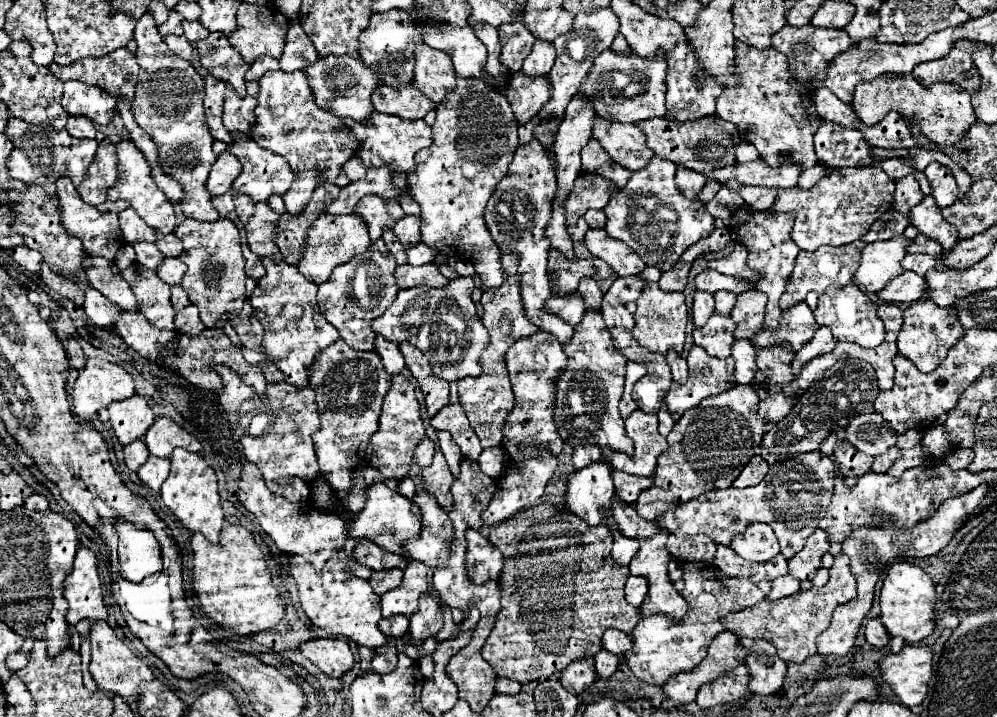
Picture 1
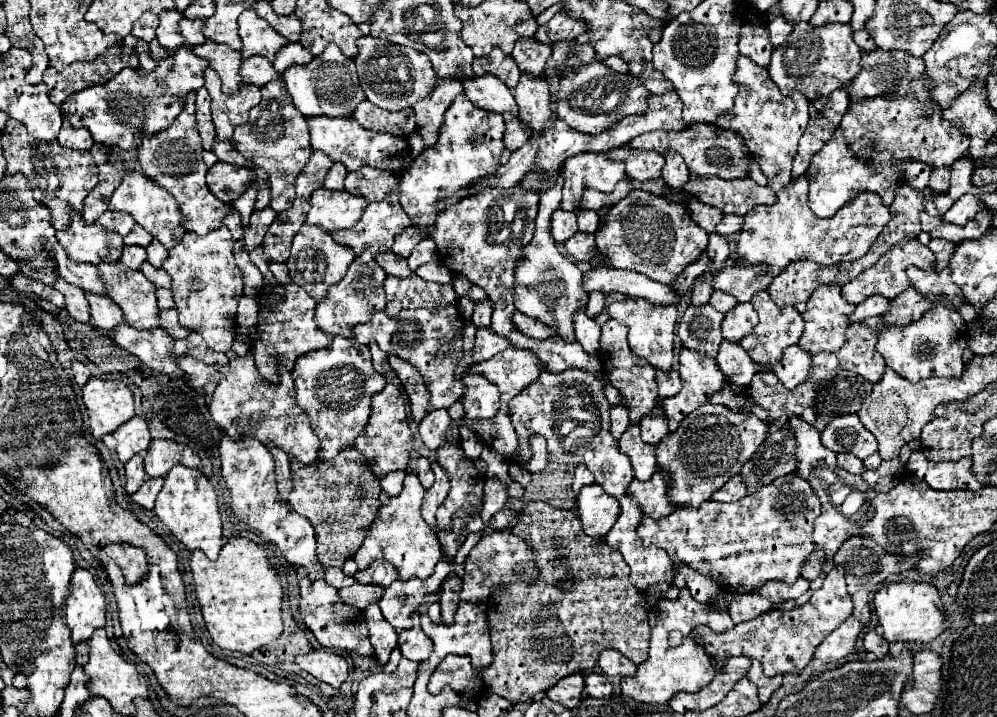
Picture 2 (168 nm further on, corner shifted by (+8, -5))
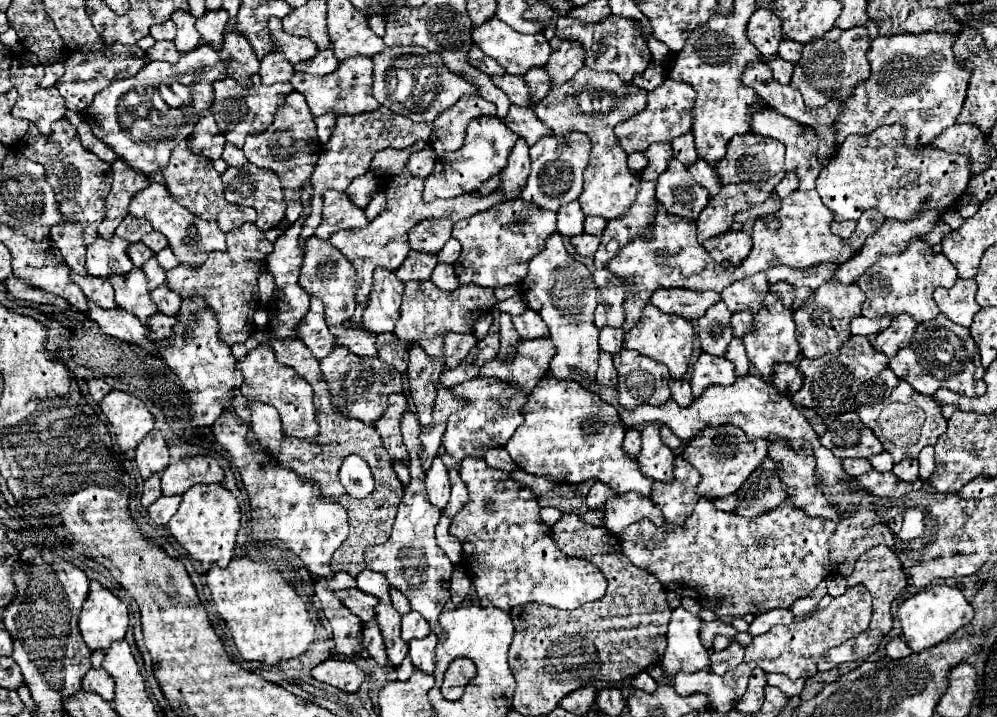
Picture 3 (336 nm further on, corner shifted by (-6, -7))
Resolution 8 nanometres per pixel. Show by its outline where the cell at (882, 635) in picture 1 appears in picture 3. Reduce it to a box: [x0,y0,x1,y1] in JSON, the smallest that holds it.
[885,638,913,658]

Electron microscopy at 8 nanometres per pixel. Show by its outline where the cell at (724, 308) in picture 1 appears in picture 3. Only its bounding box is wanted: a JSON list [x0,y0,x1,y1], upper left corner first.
[721,272,769,314]

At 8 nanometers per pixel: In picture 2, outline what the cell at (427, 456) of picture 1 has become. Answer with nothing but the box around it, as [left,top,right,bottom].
[417,458,435,488]

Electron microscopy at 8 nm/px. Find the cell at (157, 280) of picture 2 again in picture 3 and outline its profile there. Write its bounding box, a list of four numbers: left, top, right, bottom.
[141,258,165,290]

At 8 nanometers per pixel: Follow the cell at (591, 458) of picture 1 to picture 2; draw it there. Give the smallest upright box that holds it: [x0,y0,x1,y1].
[573,466,595,490]

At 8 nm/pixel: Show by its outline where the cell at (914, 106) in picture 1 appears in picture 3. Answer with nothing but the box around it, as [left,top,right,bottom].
[817,124,969,222]

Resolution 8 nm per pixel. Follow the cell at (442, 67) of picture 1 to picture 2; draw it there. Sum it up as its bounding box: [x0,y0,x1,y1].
[413,78,463,146]

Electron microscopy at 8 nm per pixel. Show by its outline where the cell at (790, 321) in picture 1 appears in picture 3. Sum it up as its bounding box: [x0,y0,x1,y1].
[743,292,801,376]

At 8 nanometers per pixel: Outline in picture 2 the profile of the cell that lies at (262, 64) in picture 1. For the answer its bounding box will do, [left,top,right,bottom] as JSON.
[241,56,279,86]

